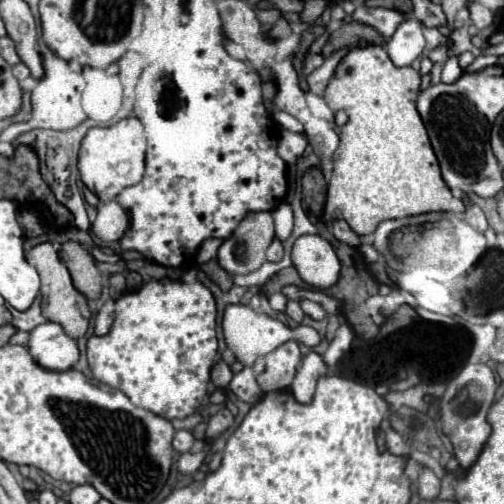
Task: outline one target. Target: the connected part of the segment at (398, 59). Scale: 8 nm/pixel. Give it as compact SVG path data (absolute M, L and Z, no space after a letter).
M418 19L404 21L398 27L398 31L388 39L386 51L388 51L388 55L396 67L410 65L424 51L422 23Z

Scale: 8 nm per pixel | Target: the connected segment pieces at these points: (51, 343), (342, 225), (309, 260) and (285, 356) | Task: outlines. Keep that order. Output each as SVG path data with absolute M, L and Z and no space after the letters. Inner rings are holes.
M46 321L30 331L28 351L34 361L48 371L68 371L80 357L76 341L52 321Z
M334 219L334 221L332 221L332 233L334 233L334 237L336 237L338 241L348 243L348 245L352 245L352 247L358 247L358 245L362 243L360 237L348 227L348 223L346 223L344 219Z
M302 235L292 247L292 263L298 275L320 289L328 289L338 281L340 261L332 245L320 235Z
M288 341L280 345L276 351L272 351L266 357L266 371L258 375L258 385L262 391L272 391L272 389L286 389L290 387L298 363L302 361L302 353L296 341Z

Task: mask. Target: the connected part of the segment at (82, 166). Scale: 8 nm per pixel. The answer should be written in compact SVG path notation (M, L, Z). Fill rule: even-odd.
M136 85L132 91L132 97L124 100L124 104L130 105L130 112L124 111L121 120L110 127L92 127L82 143L80 143L80 151L78 151L78 171L80 171L80 179L82 183L98 195L98 199L102 203L112 201L122 189L136 185L142 175L144 175L144 151L146 151L146 139L144 139L144 129L142 123L136 119L134 115L134 103L136 103Z

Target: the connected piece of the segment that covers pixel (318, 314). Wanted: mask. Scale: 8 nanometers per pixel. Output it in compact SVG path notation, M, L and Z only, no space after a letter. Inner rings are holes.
M304 299L301 301L301 307L304 313L314 320L322 320L326 317L326 312L318 305L310 300Z

